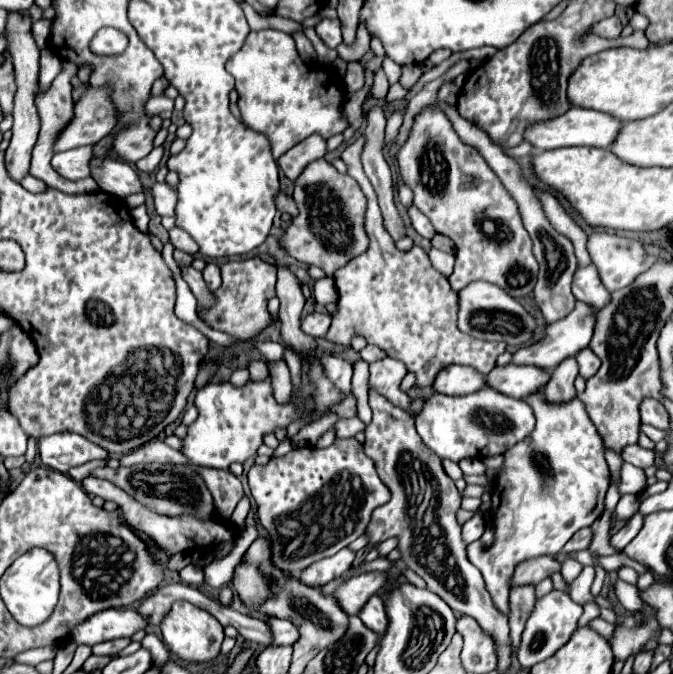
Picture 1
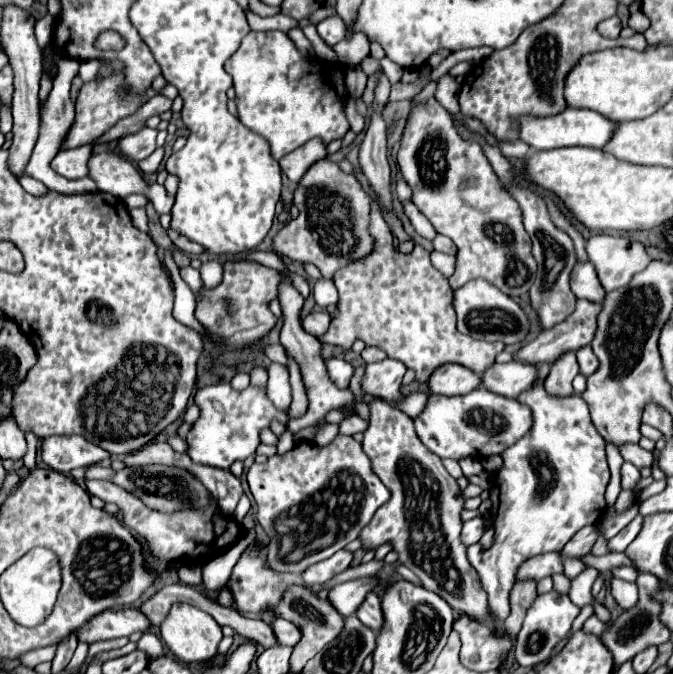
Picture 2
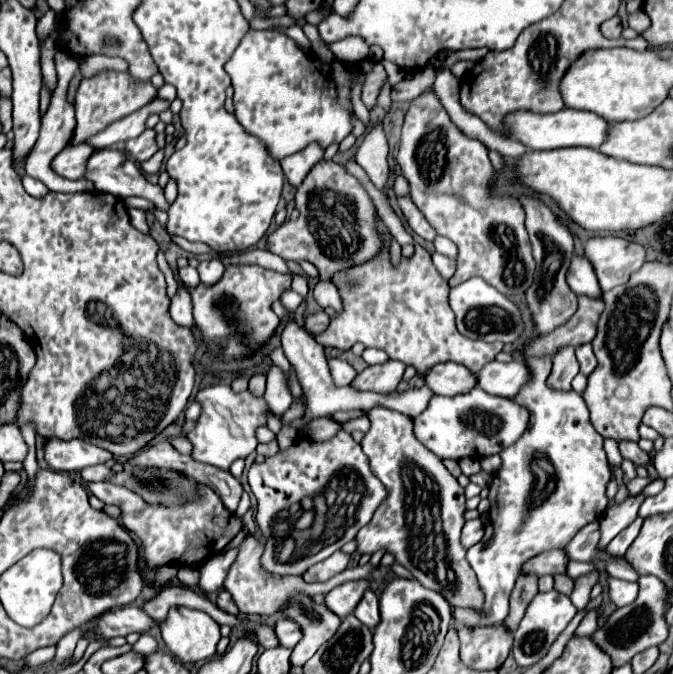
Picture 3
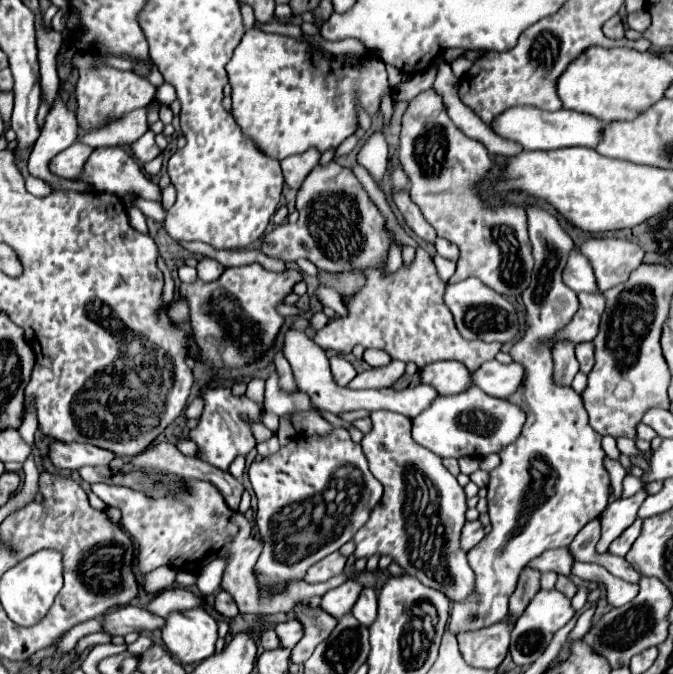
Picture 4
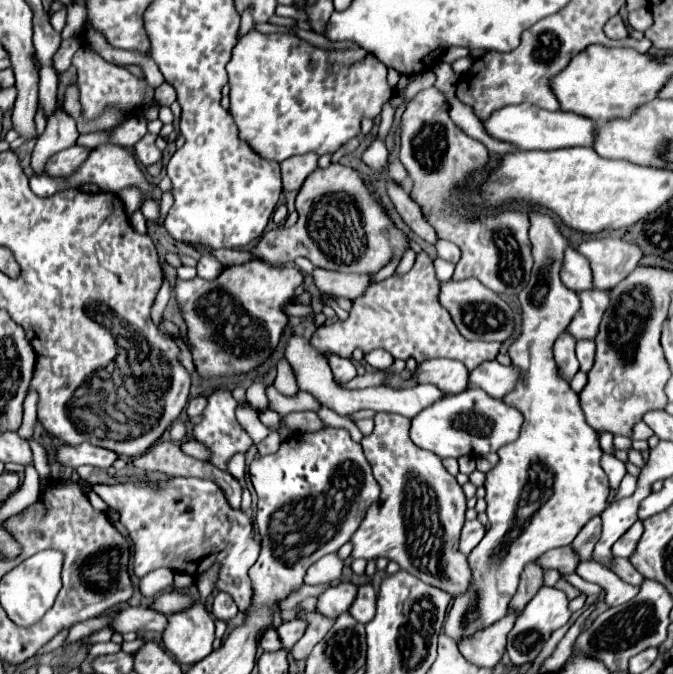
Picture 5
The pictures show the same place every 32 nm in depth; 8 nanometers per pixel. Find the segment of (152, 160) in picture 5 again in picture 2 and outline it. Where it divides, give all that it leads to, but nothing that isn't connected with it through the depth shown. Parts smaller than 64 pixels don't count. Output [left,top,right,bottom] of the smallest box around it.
[118,128,156,162]

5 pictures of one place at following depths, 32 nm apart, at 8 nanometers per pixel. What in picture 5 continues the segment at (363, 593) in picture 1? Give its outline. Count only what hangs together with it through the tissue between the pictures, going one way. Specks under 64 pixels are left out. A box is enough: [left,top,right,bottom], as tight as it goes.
[316,582,356,618]

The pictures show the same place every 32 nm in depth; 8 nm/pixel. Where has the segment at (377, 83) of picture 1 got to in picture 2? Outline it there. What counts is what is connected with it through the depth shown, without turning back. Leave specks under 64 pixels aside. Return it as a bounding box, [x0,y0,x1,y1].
[376,76,390,106]

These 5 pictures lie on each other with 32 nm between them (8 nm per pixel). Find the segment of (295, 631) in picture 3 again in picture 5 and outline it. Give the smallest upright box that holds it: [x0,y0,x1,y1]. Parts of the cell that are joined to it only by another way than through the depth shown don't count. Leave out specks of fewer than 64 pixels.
[276,620,306,650]

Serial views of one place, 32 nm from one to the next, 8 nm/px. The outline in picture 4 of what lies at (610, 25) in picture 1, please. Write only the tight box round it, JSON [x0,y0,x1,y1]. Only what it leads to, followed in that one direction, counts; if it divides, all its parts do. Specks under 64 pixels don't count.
[604,16,624,38]

